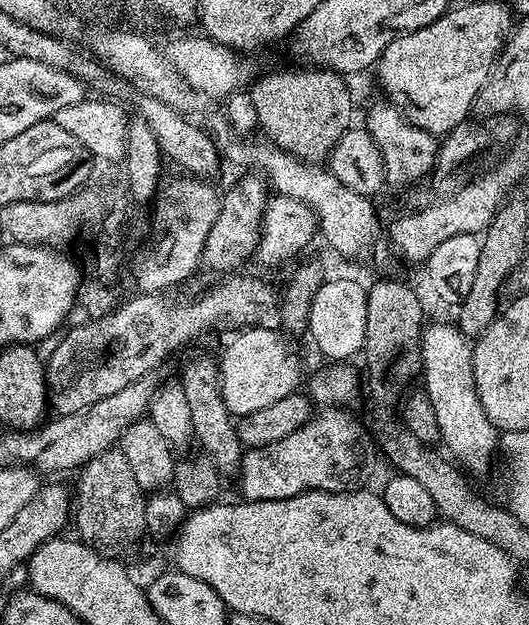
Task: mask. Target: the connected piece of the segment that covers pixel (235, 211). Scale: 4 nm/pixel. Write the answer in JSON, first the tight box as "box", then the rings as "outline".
{"box":[203,174,270,274],"outline":[[[244,174],[240,181],[233,186],[227,193],[223,193],[218,218],[214,222],[214,226],[210,230],[210,238],[206,238],[206,246],[204,247],[203,267],[206,269],[213,268],[219,274],[232,274],[240,268],[249,259],[250,261],[256,255],[256,247],[260,241],[260,223],[264,220],[264,211],[270,199],[270,188],[267,183],[259,175]]]}

